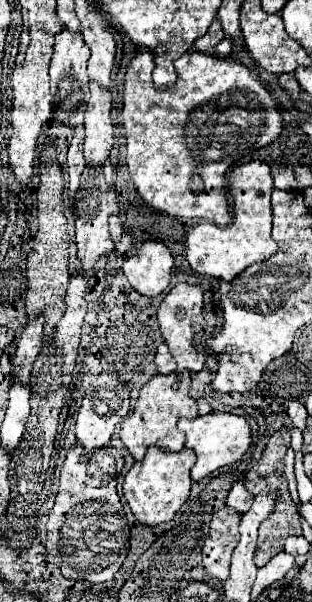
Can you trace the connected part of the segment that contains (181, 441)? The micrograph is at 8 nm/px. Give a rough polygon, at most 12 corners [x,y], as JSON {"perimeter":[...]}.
{"perimeter":[[155,374],[121,440],[135,460],[149,446],[179,452],[181,416],[197,418],[189,374]]}

